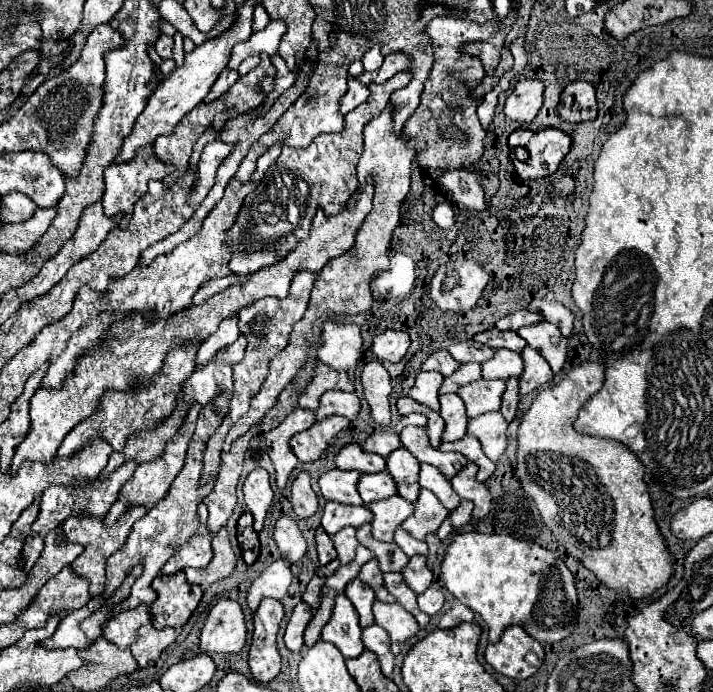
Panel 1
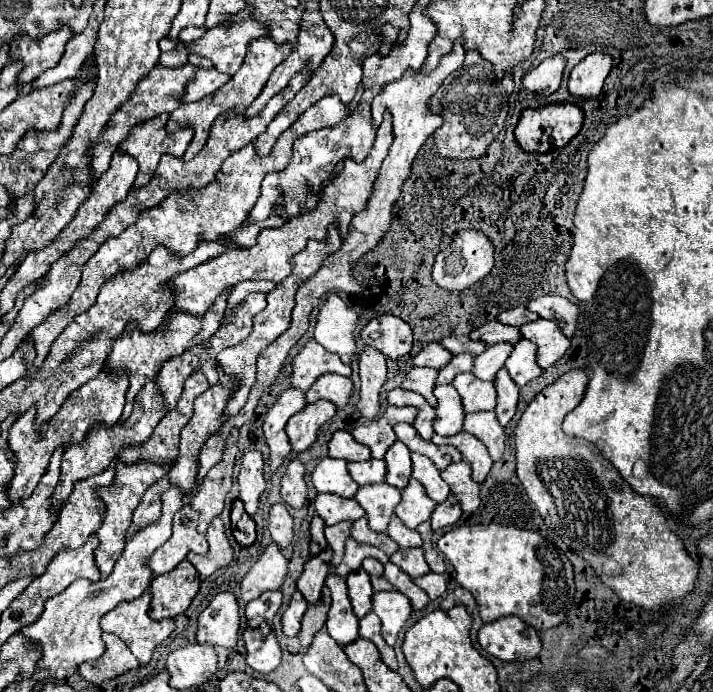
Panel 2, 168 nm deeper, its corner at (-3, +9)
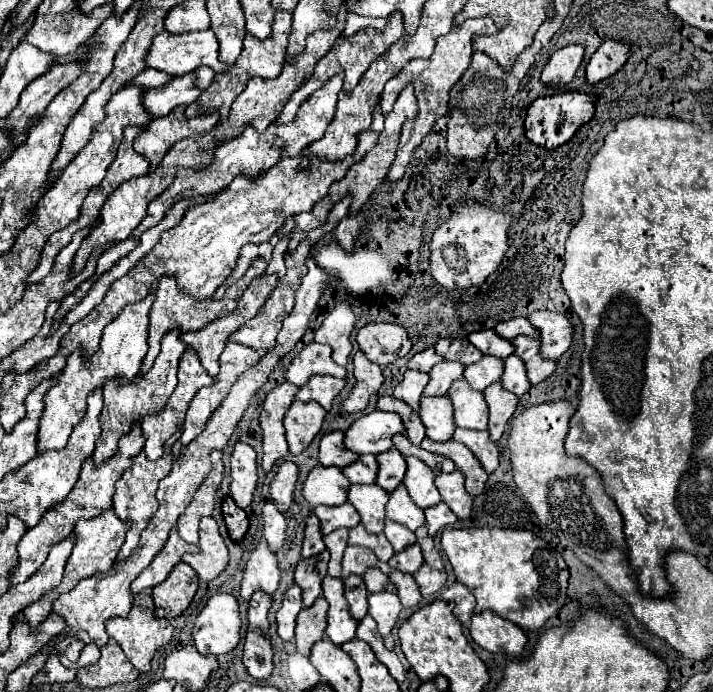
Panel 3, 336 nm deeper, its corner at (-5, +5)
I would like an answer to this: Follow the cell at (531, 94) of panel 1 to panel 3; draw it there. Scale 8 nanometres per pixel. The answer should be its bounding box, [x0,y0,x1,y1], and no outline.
[542,45,584,87]

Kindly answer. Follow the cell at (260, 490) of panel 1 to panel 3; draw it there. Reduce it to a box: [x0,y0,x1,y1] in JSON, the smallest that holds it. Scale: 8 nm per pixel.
[230,441,258,509]

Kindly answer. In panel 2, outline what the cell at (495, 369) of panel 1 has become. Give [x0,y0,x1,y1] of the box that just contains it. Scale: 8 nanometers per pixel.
[474,343,512,379]

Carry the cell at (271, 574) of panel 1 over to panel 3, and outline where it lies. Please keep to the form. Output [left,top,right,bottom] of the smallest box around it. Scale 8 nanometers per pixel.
[242,539,280,601]

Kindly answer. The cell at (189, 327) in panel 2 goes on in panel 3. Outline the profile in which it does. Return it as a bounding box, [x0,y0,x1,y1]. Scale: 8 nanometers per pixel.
[140,257,266,373]

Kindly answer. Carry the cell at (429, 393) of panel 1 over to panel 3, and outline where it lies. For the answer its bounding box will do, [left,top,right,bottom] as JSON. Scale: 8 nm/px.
[392,371,428,411]

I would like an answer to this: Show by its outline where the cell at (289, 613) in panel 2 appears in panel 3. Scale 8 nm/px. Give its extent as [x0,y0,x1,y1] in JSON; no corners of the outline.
[276,585,302,641]

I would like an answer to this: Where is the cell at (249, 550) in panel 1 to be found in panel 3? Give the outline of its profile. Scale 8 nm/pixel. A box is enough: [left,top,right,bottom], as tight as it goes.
[222,497,248,541]

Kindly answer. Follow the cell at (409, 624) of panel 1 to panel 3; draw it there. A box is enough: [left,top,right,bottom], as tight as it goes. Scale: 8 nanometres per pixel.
[368,593,402,649]

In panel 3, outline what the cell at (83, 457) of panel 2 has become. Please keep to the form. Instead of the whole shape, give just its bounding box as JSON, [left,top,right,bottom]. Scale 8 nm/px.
[92,329,186,465]

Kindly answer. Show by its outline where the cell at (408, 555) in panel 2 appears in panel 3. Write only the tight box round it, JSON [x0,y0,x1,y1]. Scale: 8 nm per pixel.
[388,543,424,573]

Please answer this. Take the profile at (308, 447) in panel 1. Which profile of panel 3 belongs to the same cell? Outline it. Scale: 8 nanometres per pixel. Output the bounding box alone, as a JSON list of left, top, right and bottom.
[284,401,326,455]

